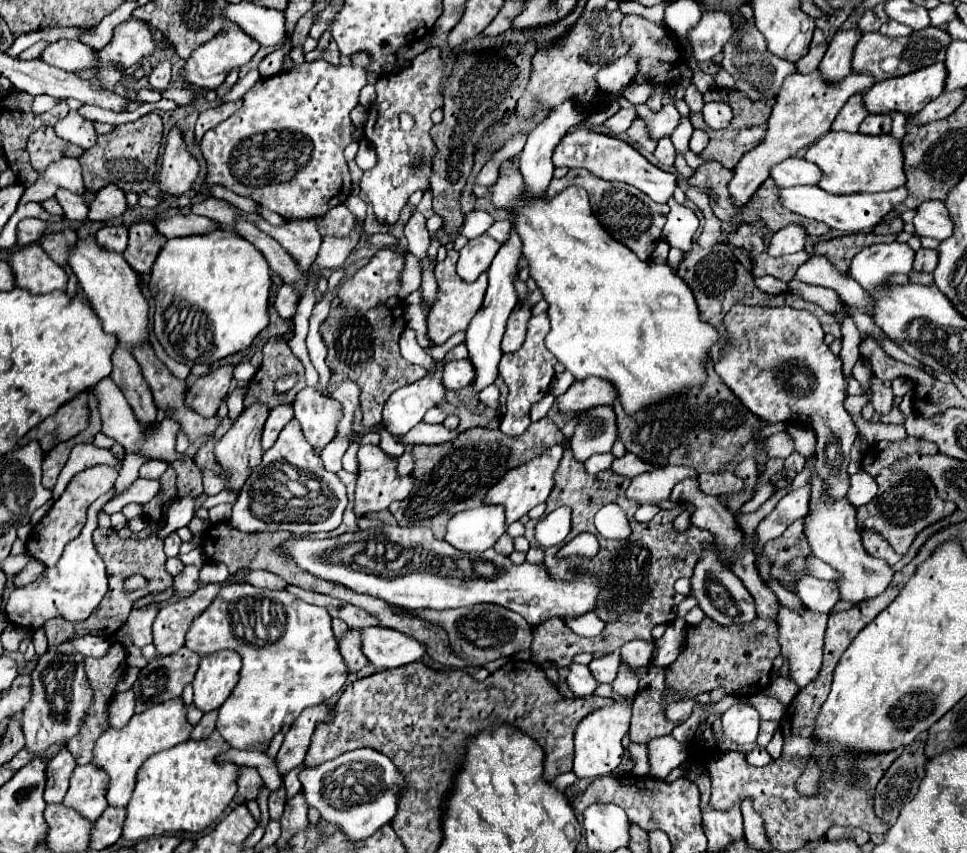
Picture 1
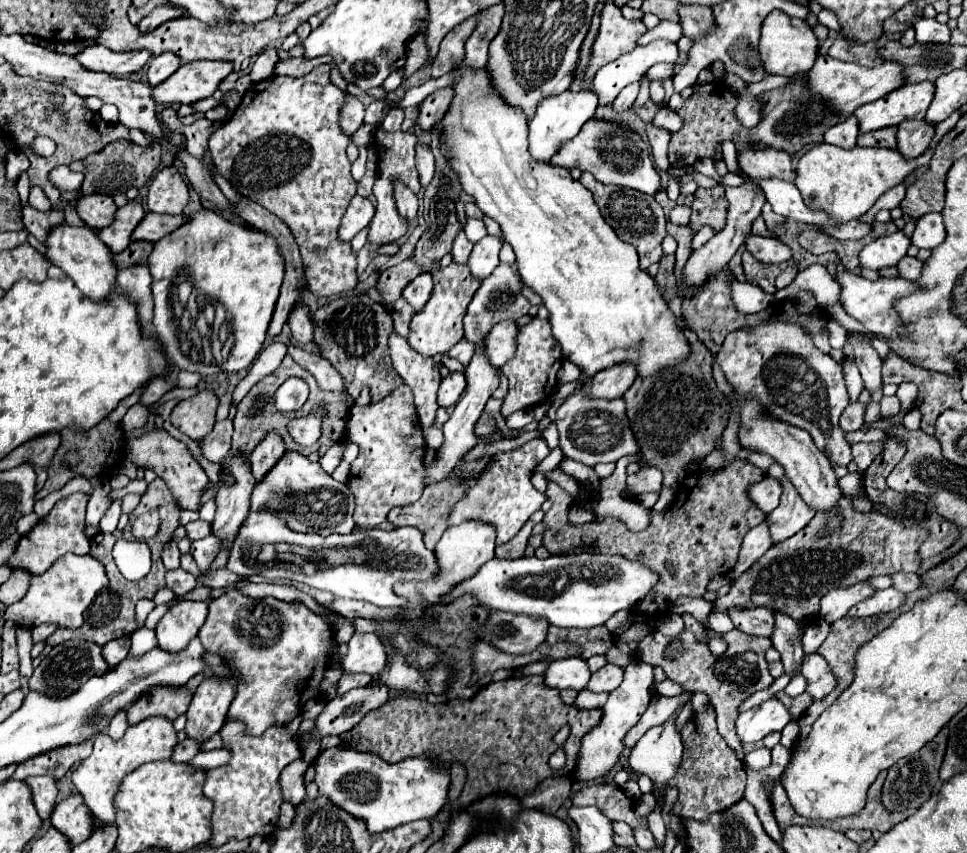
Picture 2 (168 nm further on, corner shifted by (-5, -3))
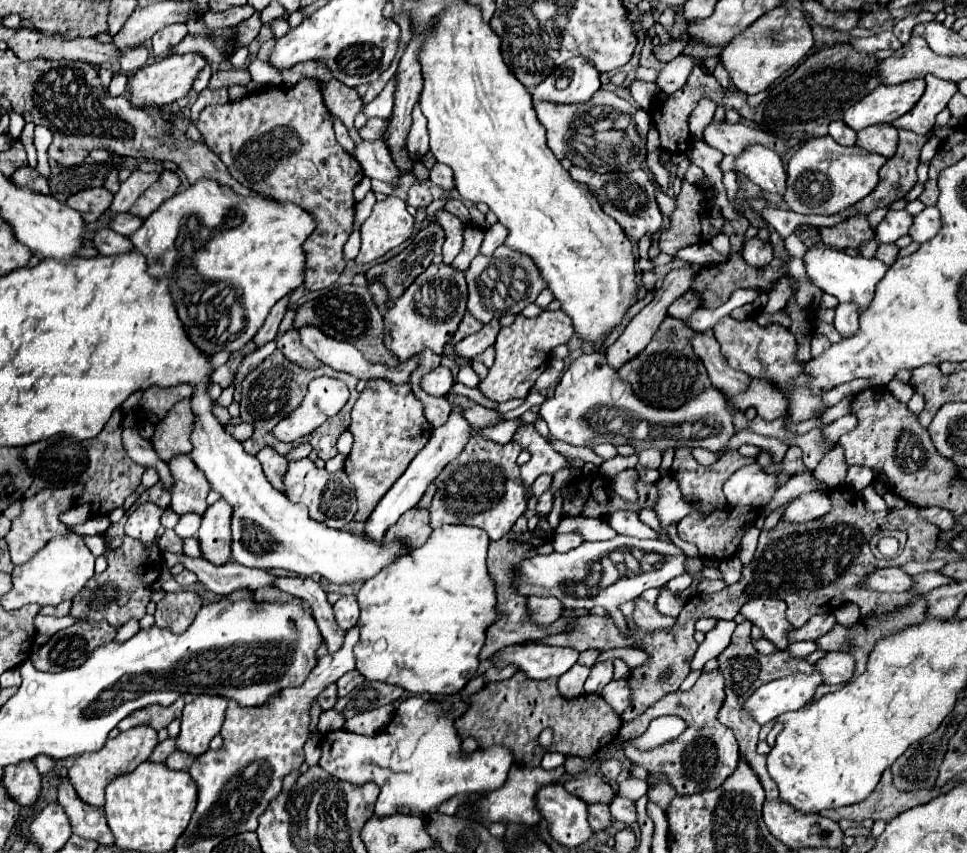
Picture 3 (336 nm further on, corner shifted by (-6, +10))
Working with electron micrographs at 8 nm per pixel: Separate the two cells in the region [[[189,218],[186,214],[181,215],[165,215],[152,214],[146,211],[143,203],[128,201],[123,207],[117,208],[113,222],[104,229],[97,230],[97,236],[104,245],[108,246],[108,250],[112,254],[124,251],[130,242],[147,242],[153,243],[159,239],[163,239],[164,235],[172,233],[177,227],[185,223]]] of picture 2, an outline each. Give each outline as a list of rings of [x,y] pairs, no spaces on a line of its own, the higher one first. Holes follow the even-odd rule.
[[[128,201],[123,207],[117,208],[111,225],[96,231],[98,238],[112,254],[124,251],[130,245],[132,231],[142,221],[145,212],[143,203]]]
[[[145,212],[142,221],[136,229],[132,231],[130,236],[131,242],[147,242],[153,243],[159,239],[163,239],[164,235],[172,233],[177,227],[185,223],[189,218],[186,214],[181,215],[165,215],[152,214]]]

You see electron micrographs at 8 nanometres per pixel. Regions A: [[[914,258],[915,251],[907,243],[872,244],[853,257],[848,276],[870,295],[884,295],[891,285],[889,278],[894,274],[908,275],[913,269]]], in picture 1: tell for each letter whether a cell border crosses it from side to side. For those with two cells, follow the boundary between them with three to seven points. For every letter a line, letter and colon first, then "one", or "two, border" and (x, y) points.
A: one

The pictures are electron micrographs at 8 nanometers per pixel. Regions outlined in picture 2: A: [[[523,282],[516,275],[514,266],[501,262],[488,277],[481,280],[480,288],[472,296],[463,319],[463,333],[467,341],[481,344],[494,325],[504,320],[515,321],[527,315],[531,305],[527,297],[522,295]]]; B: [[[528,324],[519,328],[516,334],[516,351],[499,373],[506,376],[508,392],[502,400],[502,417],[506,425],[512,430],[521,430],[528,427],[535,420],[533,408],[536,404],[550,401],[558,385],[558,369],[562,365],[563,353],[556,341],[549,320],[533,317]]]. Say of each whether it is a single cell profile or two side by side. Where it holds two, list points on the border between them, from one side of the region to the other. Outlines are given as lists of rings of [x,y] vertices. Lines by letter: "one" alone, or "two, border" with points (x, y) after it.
A: one
B: two, border (532, 408), (515, 410), (505, 418)

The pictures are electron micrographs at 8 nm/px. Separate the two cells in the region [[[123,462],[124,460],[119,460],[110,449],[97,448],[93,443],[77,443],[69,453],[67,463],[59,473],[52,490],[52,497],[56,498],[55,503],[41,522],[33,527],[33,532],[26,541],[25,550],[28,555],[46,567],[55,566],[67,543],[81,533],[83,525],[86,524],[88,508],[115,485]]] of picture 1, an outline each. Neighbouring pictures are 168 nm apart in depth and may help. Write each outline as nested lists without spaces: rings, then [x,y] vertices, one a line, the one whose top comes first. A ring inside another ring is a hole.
[[[77,443],[69,453],[67,463],[61,470],[61,473],[59,473],[59,477],[57,477],[52,490],[52,497],[58,499],[65,491],[70,478],[75,476],[76,473],[83,471],[86,467],[106,464],[119,471],[123,462],[124,460],[119,460],[110,449],[97,448],[93,443]]]
[[[98,464],[93,467],[86,467],[83,471],[76,473],[70,478],[65,491],[56,499],[51,510],[46,513],[46,516],[33,527],[31,536],[26,541],[26,552],[32,558],[39,560],[46,567],[55,566],[61,559],[67,543],[79,536],[83,525],[86,524],[88,508],[97,500],[97,498],[107,494],[113,485],[115,485],[118,471],[112,466],[106,464]]]

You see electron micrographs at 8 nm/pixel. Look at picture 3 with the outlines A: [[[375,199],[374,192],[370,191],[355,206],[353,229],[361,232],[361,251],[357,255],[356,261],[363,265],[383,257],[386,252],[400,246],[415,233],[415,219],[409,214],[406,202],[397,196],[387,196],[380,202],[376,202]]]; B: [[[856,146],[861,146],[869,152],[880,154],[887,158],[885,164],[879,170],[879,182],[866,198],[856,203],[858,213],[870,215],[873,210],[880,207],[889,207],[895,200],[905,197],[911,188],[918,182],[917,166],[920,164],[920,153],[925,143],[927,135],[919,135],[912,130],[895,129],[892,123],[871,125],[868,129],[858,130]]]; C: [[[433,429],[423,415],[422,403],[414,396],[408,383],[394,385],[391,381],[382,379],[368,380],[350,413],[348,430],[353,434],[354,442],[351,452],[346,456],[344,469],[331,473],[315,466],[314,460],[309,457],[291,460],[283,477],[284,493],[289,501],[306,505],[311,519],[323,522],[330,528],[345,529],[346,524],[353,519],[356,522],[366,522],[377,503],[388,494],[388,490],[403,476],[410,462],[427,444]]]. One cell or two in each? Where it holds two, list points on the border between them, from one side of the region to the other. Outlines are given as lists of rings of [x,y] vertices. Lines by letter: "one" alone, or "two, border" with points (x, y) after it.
A: two, border (376, 202), (362, 222), (360, 229)
B: two, border (898, 129), (896, 150), (887, 159)
C: two, border (344, 469), (343, 471), (353, 487), (357, 505), (354, 518)

